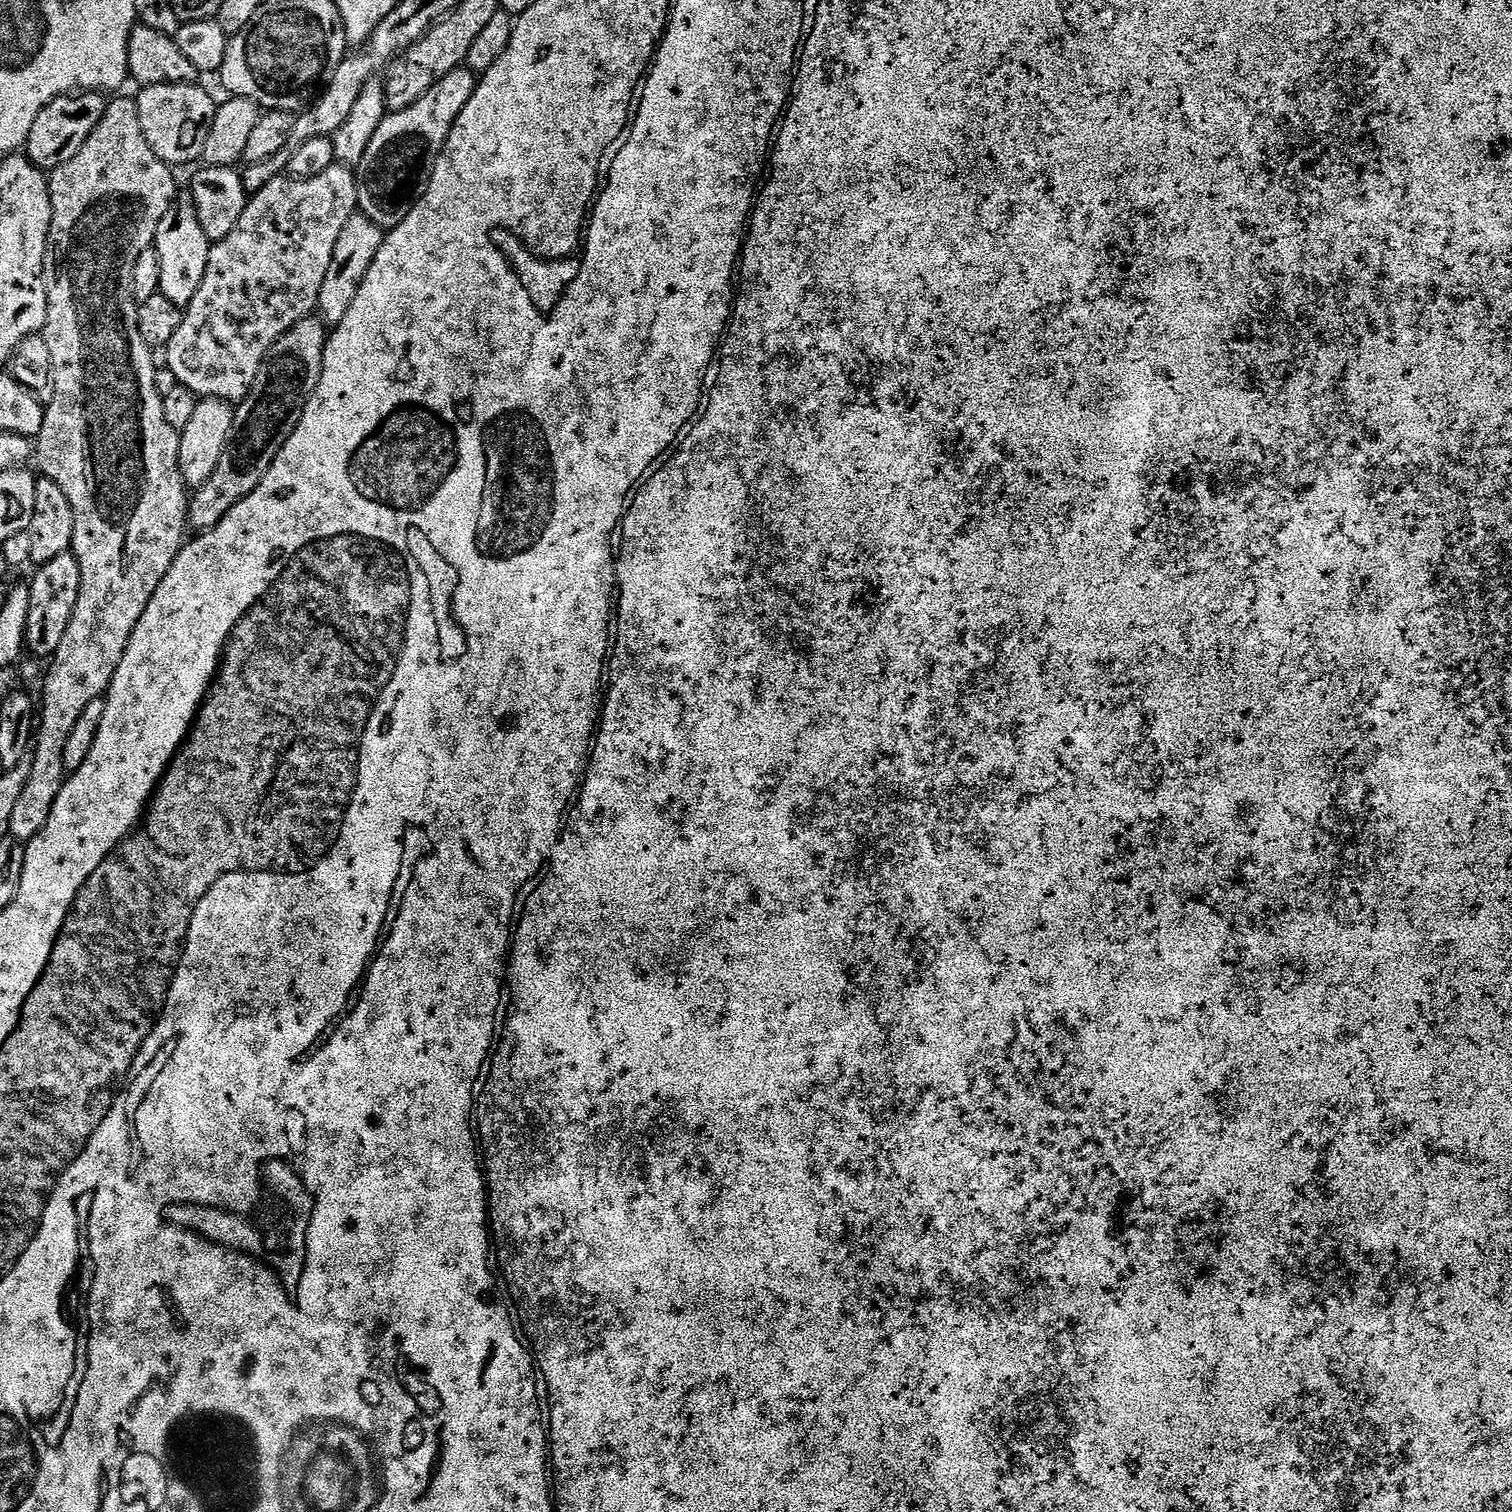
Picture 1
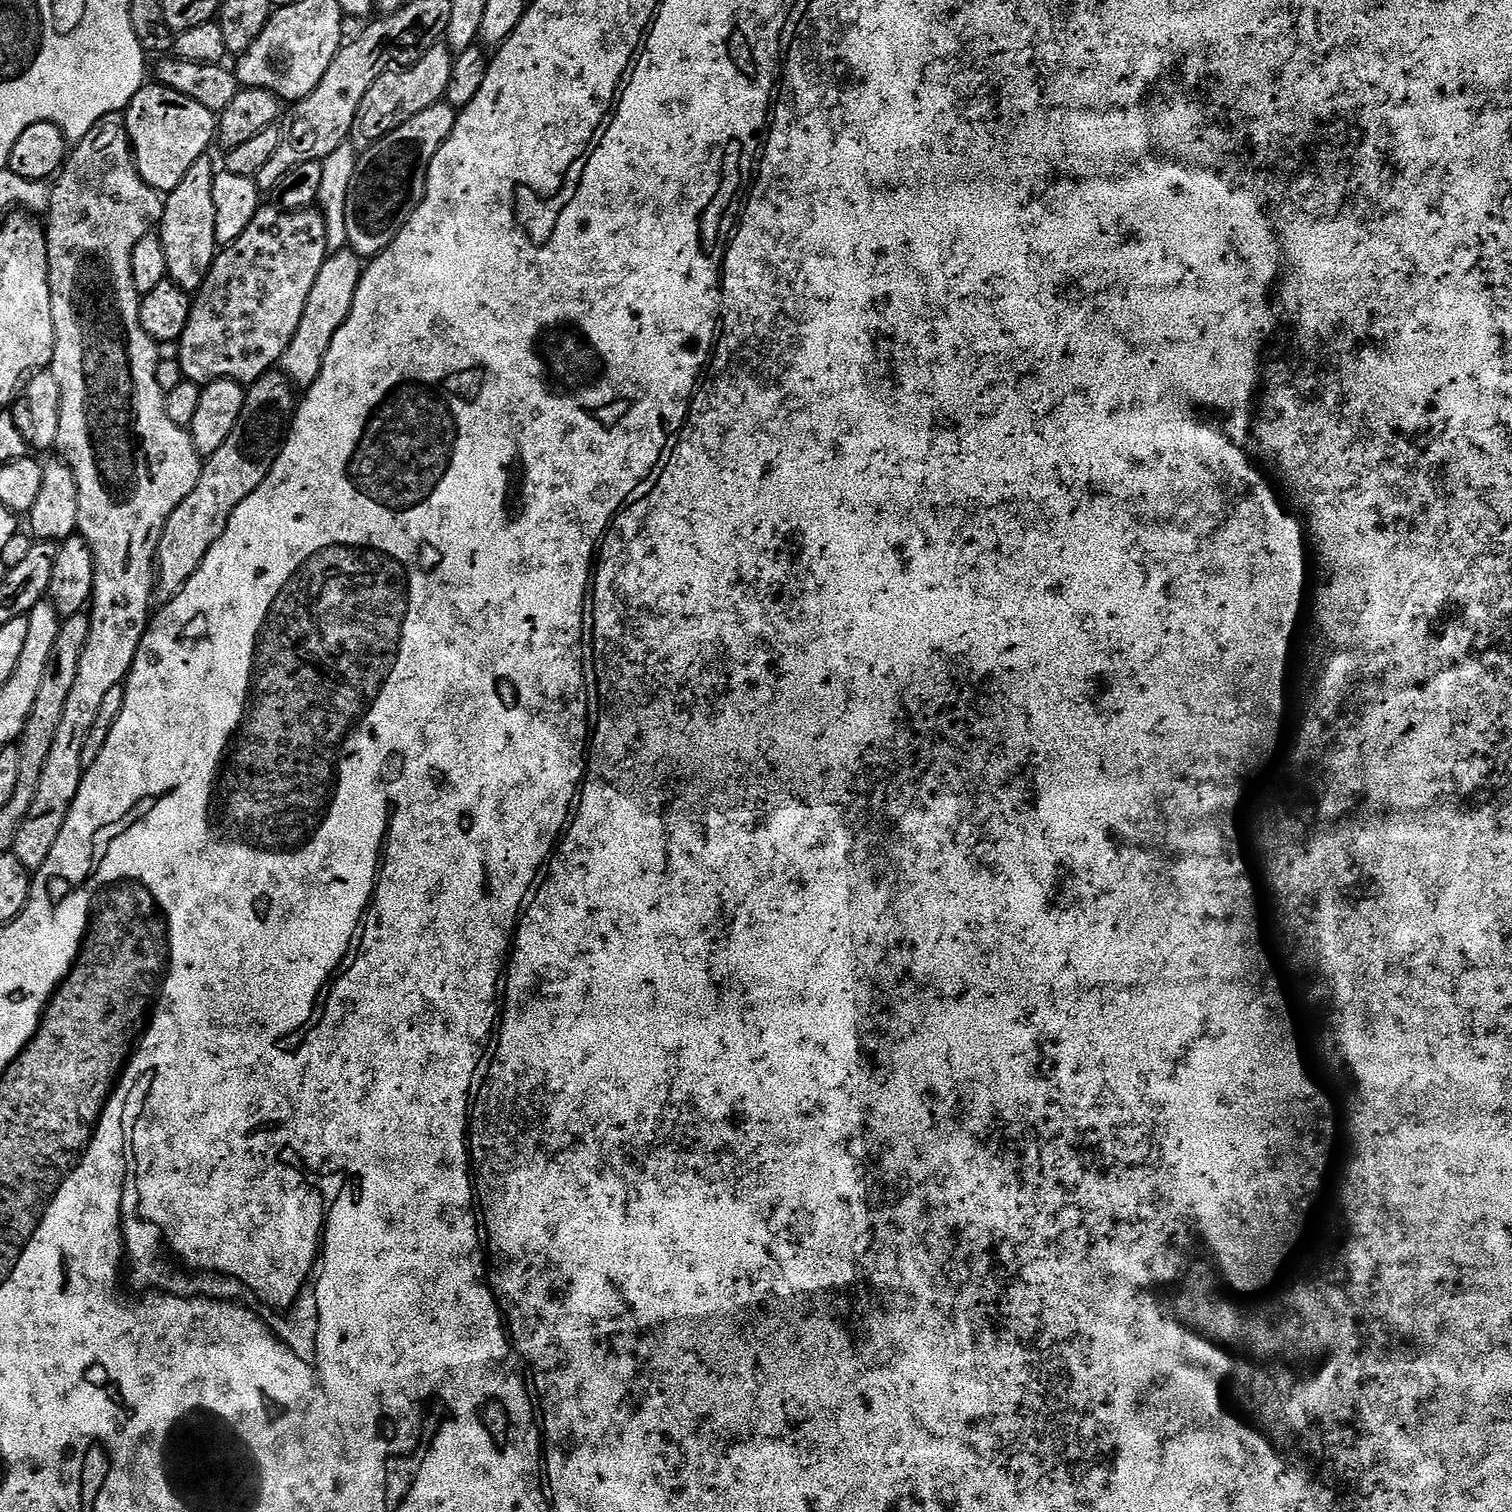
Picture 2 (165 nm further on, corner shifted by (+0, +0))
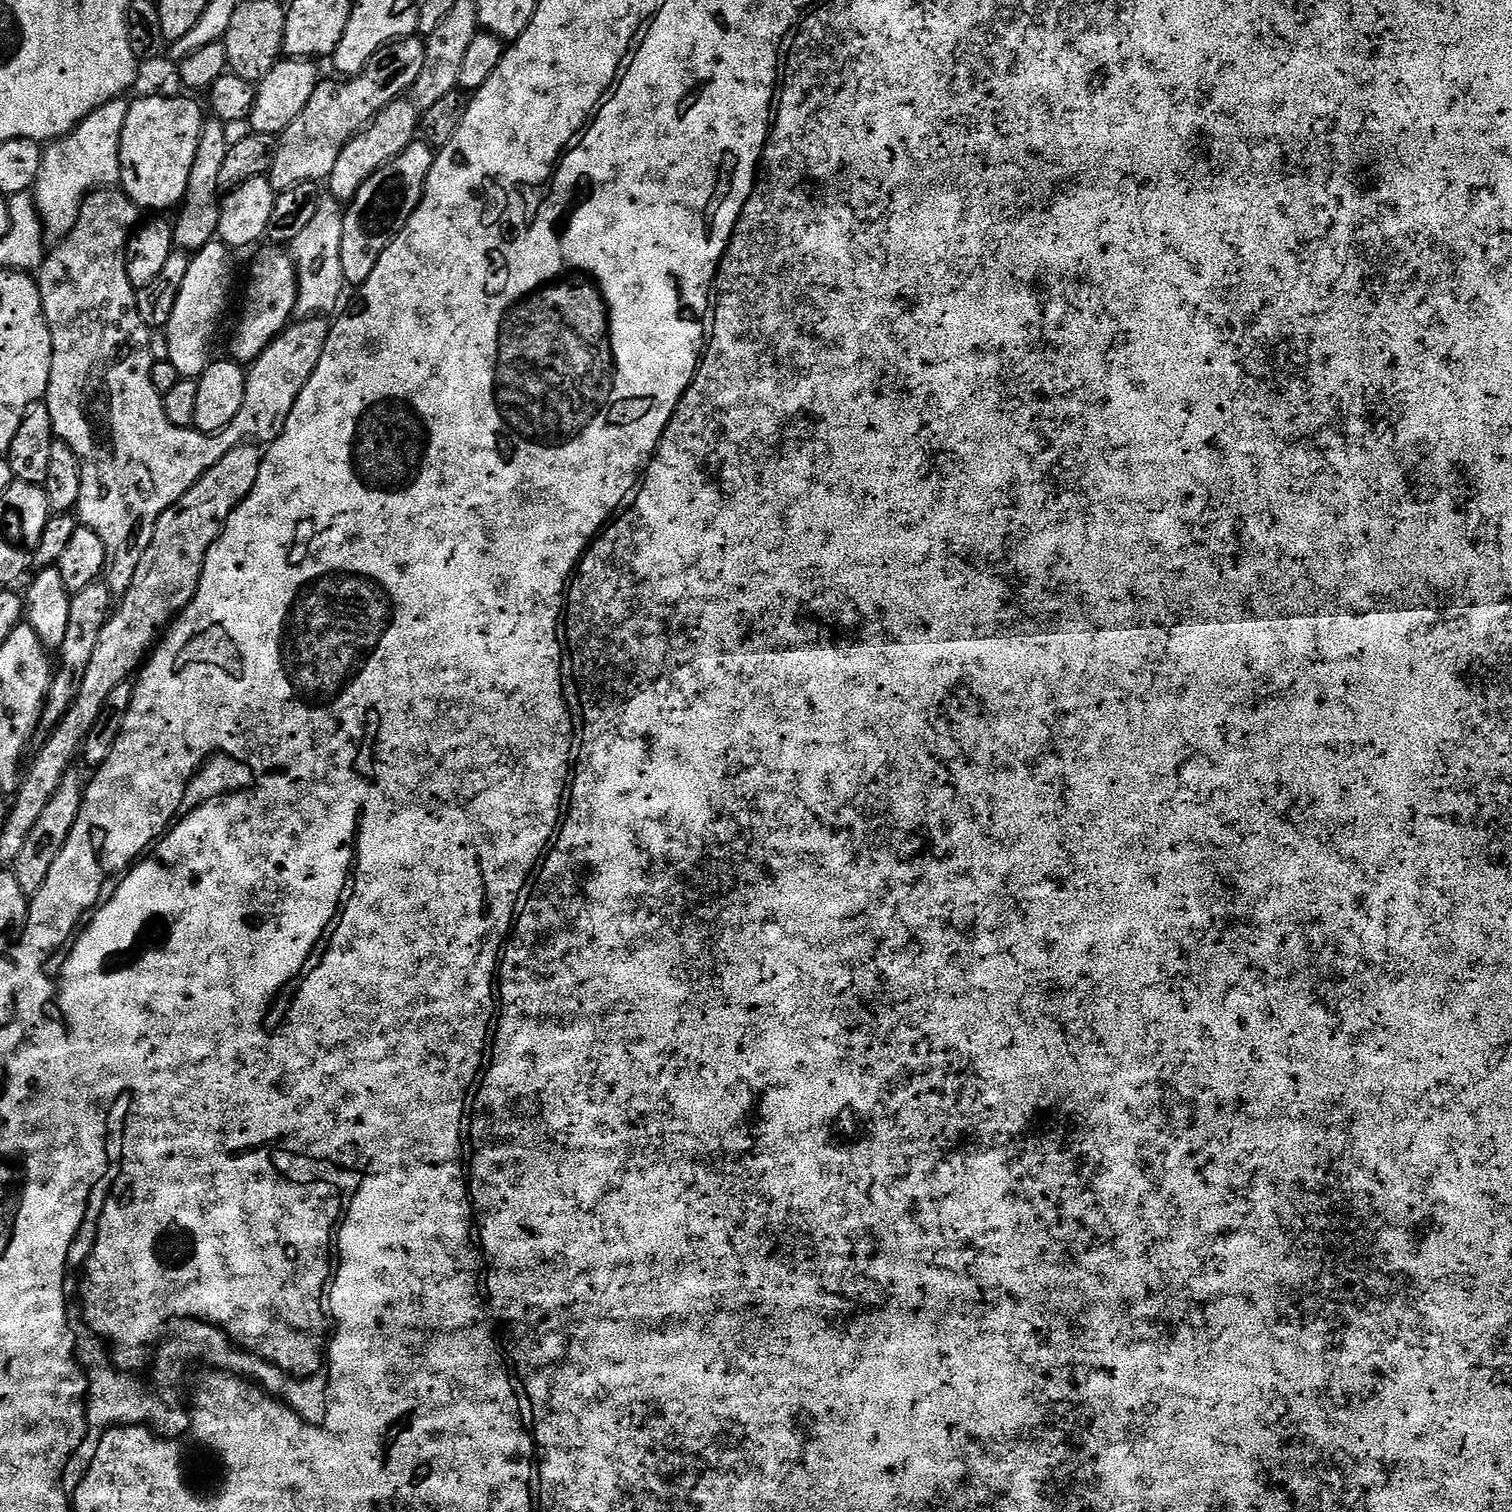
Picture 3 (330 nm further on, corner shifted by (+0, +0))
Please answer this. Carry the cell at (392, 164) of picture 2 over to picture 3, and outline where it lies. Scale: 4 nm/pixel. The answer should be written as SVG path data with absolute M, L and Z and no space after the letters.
M413 142L398 154L386 166L382 166L366 182L362 182L362 190L347 205L342 230L342 274L345 285L359 286L374 274L374 266L378 266L378 258L382 258L382 250L390 246L390 242L410 222L410 214L422 202L422 194L426 186L426 178L436 161L436 152L427 142Z

